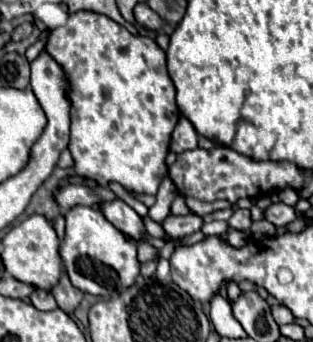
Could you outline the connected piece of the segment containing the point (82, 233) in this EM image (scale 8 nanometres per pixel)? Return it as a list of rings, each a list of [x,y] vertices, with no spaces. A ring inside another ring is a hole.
[[[76,206],[66,212],[66,234],[58,252],[72,286],[84,294],[116,298],[130,288],[140,274],[136,244],[110,224],[100,210],[90,206]]]

